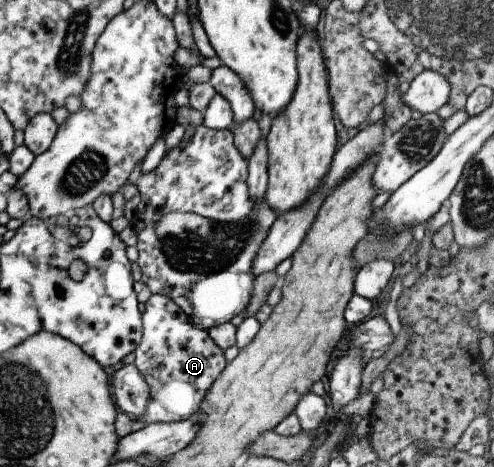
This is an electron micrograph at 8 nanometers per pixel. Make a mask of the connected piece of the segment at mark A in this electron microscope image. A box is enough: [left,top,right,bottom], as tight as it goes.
[132,293,226,426]

